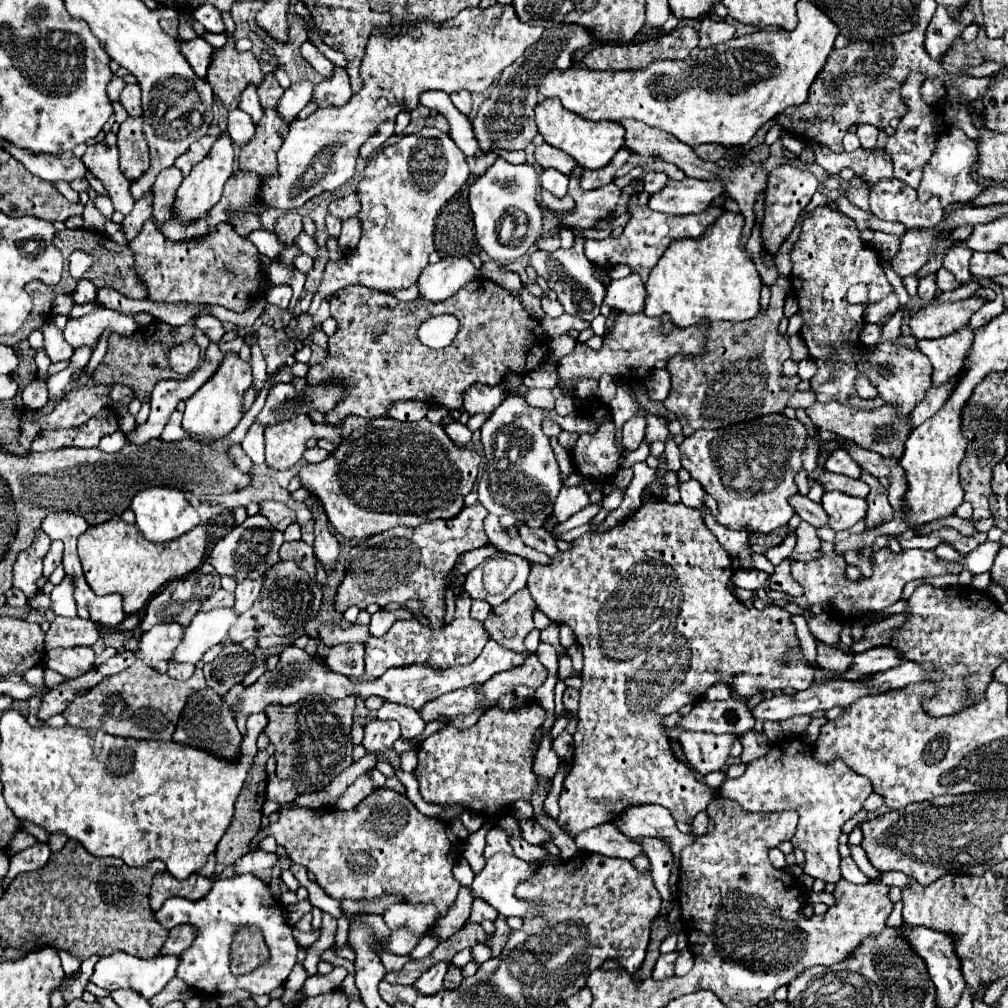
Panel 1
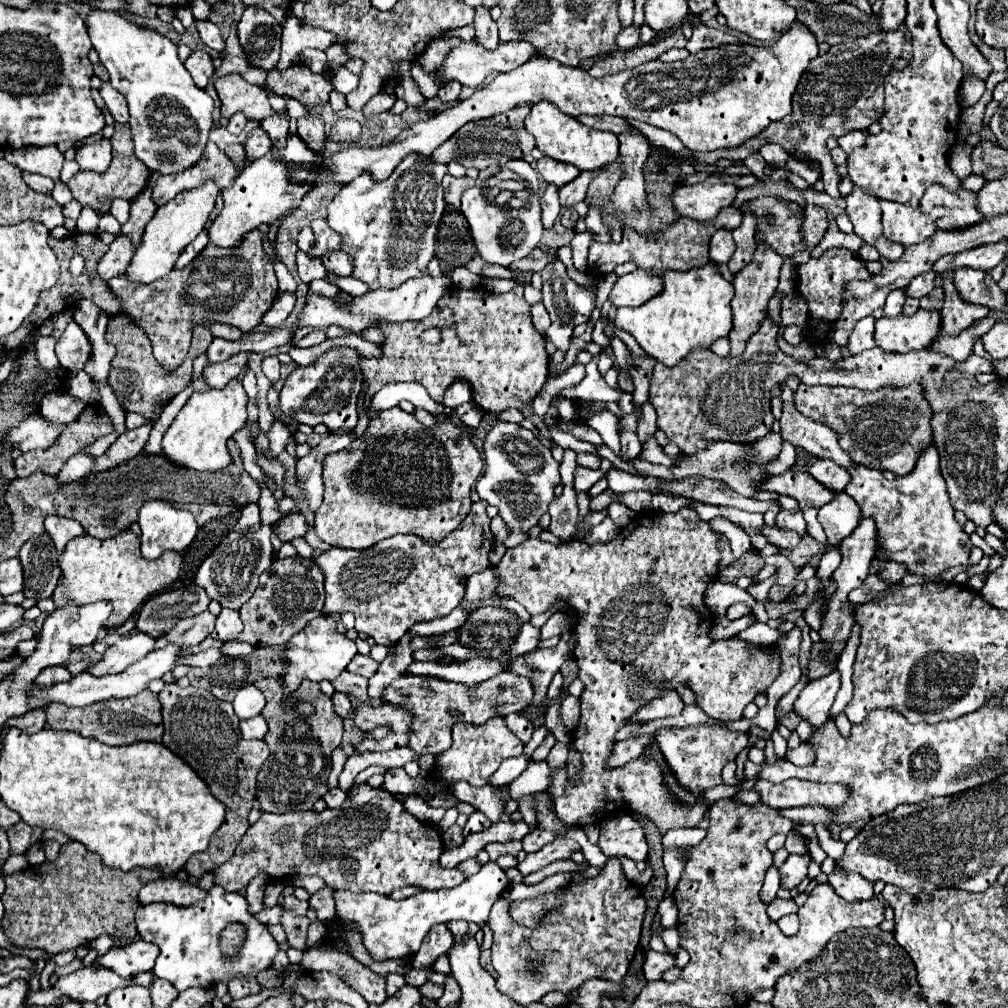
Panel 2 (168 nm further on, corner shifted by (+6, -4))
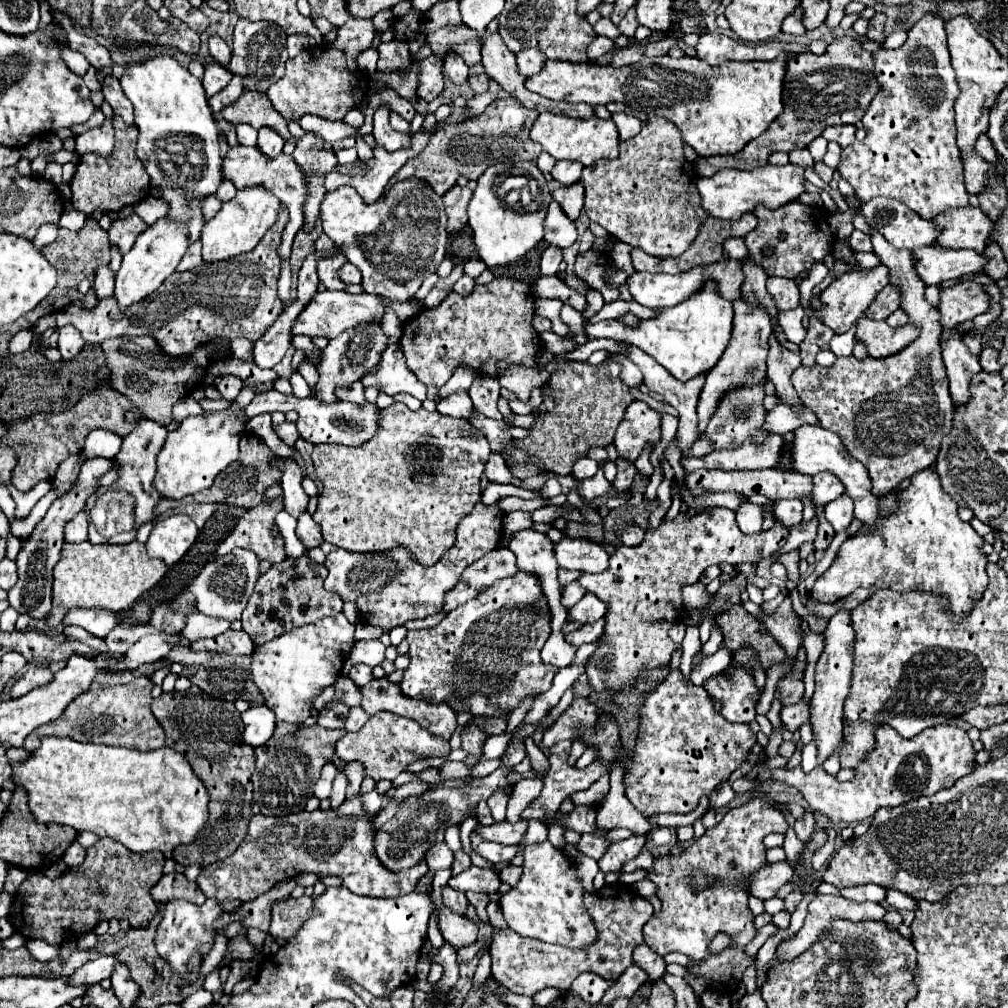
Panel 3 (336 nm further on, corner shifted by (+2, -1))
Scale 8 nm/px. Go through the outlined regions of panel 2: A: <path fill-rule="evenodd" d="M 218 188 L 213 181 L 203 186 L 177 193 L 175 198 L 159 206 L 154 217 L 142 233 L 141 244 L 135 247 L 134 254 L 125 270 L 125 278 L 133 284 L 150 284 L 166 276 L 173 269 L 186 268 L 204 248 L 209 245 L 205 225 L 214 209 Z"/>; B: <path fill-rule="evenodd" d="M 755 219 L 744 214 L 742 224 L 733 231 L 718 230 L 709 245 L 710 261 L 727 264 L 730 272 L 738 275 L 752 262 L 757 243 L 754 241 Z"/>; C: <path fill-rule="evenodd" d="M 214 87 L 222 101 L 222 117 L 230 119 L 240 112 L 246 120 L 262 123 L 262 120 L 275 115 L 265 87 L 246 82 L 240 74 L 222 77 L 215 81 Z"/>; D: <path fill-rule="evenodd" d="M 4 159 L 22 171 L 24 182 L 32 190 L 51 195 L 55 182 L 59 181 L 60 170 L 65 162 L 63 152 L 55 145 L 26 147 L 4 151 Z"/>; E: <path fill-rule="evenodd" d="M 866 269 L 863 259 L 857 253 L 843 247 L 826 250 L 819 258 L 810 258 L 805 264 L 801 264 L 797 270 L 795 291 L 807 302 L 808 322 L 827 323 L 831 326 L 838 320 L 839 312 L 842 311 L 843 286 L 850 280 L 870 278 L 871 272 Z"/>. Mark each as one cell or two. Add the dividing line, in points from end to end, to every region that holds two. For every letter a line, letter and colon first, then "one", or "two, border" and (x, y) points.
A: two, border (205, 230), (180, 253), (174, 265), (175, 268)
B: two, border (731, 231), (734, 250), (727, 263)
C: one
D: two, border (22, 171), (46, 175), (55, 181)
E: one

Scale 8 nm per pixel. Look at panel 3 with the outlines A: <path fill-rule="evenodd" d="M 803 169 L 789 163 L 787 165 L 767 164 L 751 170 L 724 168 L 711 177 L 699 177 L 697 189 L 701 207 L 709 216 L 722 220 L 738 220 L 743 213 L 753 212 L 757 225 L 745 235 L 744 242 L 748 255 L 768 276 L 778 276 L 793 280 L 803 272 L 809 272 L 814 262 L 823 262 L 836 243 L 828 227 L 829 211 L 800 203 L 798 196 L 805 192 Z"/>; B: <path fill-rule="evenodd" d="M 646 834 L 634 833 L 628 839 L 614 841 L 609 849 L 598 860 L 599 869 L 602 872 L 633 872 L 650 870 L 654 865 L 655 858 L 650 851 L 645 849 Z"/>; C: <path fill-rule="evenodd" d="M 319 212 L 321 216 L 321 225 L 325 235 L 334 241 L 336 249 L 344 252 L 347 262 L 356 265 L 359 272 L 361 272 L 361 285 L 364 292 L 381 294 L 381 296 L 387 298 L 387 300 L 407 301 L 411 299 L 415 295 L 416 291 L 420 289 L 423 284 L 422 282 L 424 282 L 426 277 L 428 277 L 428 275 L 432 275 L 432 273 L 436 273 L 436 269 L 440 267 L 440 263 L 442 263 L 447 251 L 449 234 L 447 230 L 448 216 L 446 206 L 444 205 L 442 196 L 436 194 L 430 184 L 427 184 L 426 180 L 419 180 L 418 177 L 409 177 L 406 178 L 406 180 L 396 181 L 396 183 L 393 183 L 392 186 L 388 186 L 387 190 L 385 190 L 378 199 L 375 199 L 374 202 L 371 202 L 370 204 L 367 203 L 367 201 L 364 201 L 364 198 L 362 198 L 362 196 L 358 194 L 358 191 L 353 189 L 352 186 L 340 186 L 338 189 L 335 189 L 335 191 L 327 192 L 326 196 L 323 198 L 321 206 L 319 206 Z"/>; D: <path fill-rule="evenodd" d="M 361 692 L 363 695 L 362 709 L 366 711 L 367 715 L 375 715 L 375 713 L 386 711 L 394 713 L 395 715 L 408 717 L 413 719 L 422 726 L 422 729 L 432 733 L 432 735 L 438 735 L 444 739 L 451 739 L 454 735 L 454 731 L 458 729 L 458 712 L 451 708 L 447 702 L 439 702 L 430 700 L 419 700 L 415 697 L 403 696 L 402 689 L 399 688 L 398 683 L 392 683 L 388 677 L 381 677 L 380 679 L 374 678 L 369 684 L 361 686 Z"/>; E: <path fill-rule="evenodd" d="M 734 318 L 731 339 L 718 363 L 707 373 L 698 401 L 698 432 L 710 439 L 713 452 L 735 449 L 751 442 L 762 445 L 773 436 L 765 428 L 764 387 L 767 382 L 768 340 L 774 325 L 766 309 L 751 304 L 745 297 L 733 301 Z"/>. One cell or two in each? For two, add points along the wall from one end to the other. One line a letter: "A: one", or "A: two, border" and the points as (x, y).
A: two, border (796, 200), (790, 200), (773, 208), (765, 207), (759, 203), (753, 211)
B: two, border (644, 848), (627, 860), (620, 867), (621, 870)
C: one
D: one
E: two, border (766, 380), (753, 384), (744, 383), (727, 391), (718, 401), (701, 434)

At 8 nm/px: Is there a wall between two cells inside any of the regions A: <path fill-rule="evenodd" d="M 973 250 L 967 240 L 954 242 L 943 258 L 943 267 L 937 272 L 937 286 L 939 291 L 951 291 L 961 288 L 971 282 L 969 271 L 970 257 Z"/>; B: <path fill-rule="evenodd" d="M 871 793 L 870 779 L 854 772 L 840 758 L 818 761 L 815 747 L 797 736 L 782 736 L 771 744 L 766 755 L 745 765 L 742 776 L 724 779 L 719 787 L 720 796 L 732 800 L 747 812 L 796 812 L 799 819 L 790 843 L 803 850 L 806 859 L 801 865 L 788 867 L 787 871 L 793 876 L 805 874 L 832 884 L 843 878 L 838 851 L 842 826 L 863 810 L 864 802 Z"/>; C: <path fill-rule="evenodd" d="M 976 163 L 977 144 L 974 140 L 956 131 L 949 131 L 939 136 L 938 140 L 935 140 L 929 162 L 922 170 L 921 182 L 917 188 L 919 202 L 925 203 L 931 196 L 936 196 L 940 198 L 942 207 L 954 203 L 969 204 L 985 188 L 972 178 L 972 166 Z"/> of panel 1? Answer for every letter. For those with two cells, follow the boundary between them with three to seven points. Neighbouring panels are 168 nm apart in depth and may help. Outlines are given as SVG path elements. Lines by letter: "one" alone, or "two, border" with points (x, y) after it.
A: two, border (942, 267), (945, 267), (960, 282), (964, 283)
B: one
C: one

